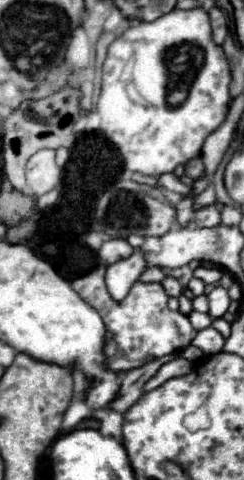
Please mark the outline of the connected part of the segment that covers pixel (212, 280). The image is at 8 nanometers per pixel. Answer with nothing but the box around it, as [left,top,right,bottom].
[193,266,225,284]

